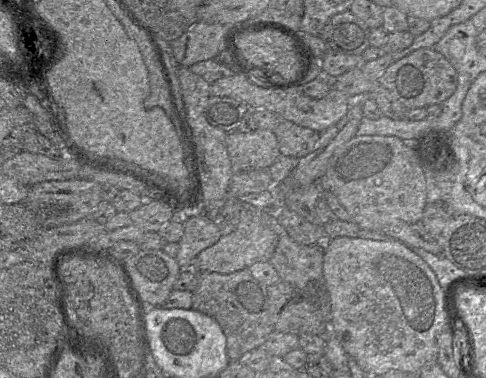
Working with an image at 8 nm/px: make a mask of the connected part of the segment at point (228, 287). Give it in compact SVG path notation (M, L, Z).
M248 268L230 274L200 272L200 282L193 292L192 309L213 317L220 324L227 339L226 352L230 361L239 361L245 353L262 346L274 331L269 312L267 287L255 279Z

